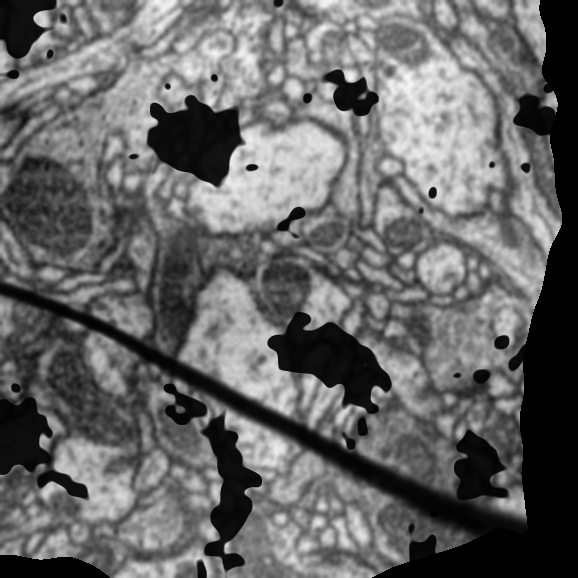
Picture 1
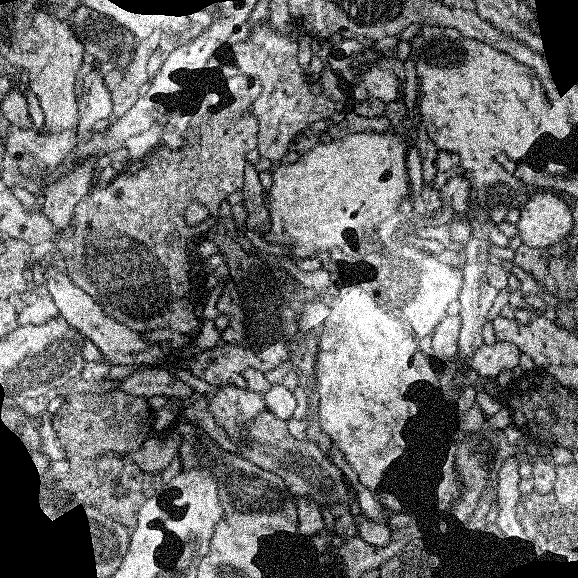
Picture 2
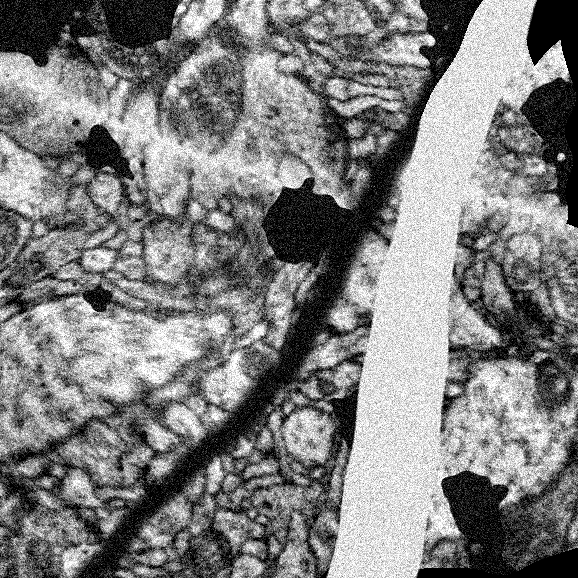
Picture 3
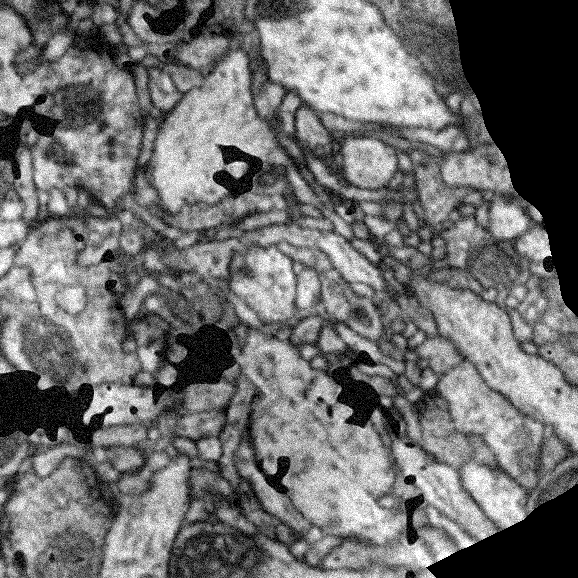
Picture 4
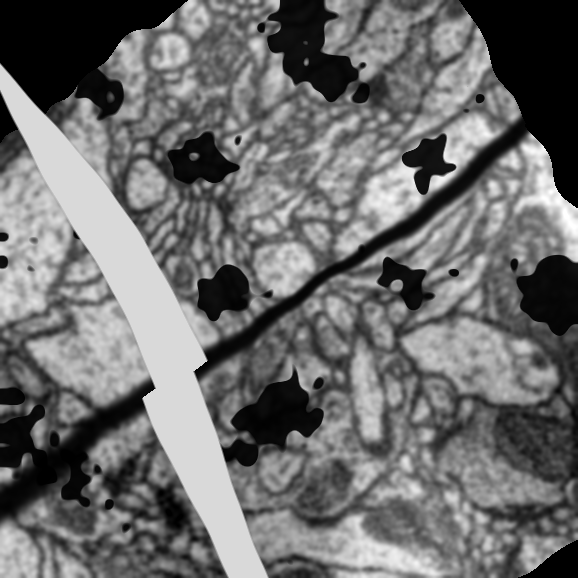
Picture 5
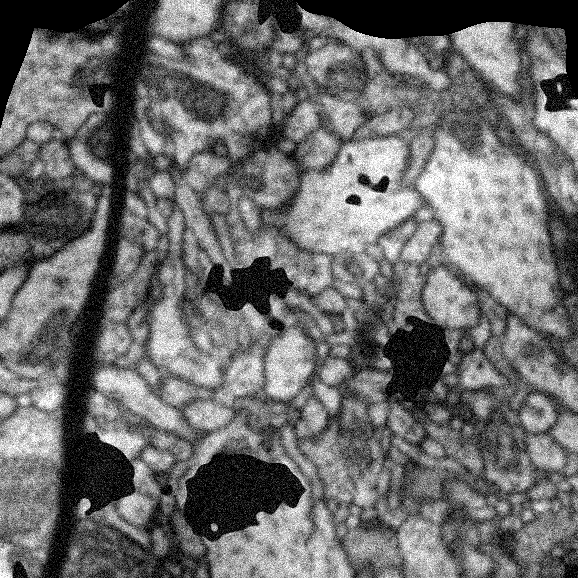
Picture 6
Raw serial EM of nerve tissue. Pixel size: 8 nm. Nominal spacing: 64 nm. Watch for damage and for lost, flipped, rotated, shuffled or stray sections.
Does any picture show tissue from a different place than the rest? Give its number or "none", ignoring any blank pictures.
none

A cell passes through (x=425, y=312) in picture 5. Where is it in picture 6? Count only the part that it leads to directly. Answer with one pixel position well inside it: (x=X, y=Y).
(x=139, y=494)

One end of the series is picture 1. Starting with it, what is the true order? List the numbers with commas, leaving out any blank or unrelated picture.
1, 2, 3, 4, 5, 6

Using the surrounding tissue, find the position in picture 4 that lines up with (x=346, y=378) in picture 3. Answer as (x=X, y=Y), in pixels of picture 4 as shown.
(x=307, y=129)

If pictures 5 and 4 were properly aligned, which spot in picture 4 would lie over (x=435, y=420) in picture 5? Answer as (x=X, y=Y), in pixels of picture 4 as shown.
(x=103, y=470)

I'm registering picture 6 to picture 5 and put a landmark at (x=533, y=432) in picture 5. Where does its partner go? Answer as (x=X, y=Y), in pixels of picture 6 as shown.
(x=33, y=498)

